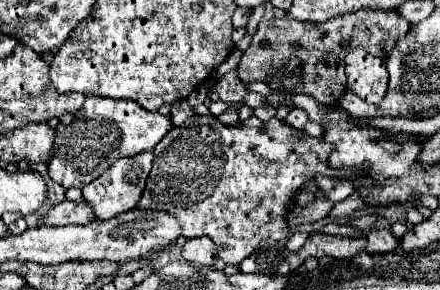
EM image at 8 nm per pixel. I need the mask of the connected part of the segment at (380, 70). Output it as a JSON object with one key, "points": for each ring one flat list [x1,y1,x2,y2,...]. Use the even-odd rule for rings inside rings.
{"points":[[352,49,346,59,346,87,362,97,368,103,382,101,386,89,388,89,388,71,386,61,380,57,374,57,366,53,364,49]]}

